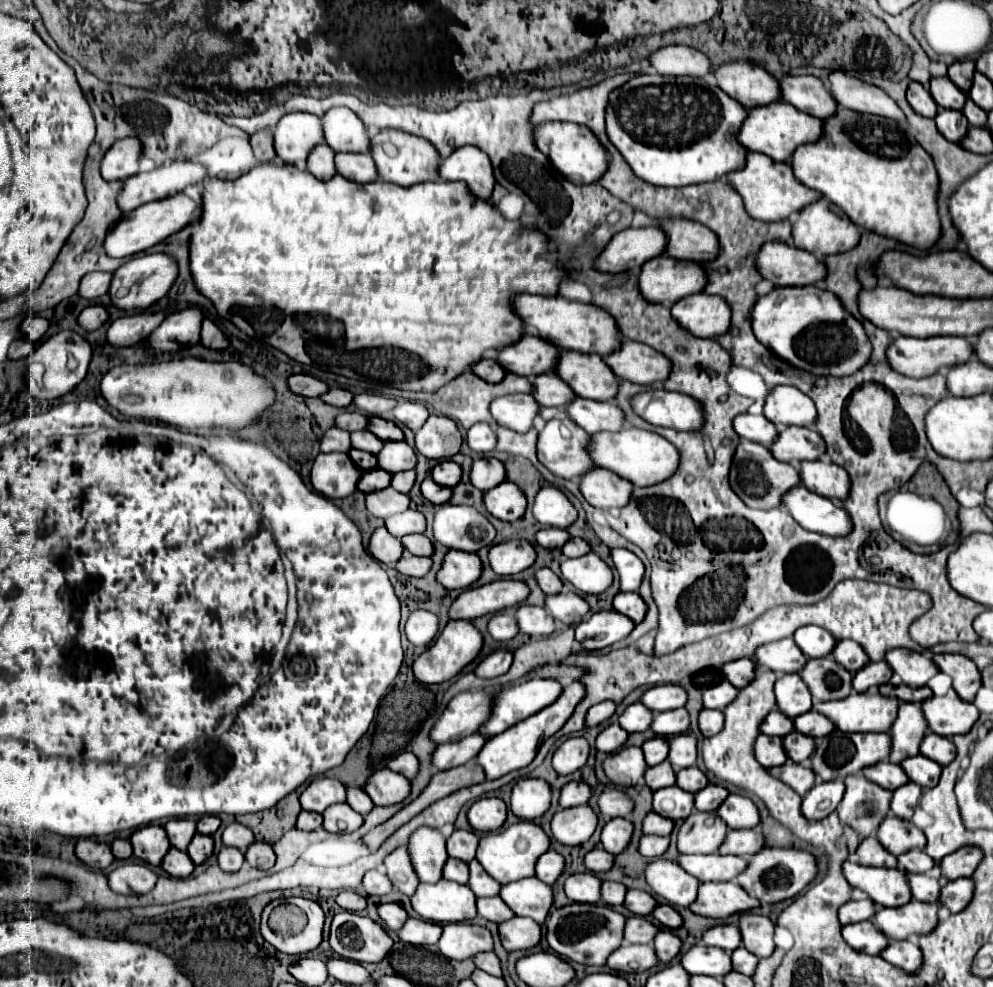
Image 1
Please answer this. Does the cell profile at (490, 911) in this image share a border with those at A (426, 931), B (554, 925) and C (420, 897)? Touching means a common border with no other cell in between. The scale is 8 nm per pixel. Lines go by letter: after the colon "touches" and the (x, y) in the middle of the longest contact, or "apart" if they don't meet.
A: apart
B: apart
C: touches (475, 906)

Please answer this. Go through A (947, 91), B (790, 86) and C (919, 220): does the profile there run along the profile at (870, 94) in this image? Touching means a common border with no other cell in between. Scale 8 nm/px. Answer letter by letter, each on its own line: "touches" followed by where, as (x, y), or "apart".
A: apart
B: touches (830, 92)
C: touches (871, 114)

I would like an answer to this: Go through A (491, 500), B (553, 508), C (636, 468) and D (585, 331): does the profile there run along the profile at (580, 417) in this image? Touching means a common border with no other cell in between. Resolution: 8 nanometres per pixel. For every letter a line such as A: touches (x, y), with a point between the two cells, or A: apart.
A: apart
B: apart
C: touches (607, 430)
D: apart

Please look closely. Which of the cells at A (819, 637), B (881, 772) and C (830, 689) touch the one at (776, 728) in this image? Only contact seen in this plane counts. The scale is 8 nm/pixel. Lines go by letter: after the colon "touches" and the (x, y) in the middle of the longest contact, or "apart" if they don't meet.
A: apart
B: apart
C: apart

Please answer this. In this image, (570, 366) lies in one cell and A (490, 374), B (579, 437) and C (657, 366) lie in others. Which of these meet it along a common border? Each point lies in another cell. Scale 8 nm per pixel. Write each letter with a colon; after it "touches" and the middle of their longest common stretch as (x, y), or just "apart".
A: apart
B: apart
C: touches (609, 367)

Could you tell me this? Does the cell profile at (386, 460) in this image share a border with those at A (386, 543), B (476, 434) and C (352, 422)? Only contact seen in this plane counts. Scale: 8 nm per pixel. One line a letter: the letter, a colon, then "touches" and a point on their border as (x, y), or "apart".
A: apart
B: apart
C: apart

